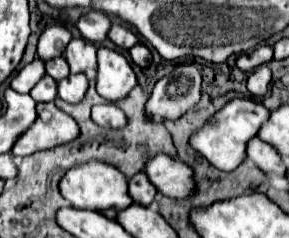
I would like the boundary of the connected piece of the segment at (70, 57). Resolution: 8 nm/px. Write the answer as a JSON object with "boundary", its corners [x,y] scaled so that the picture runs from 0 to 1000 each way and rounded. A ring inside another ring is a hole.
{"boundary":[[[253,160],[225,210],[225,252],[246,277],[246,303],[294,303],[301,286],[329,286],[336,193],[294,160]]]}

